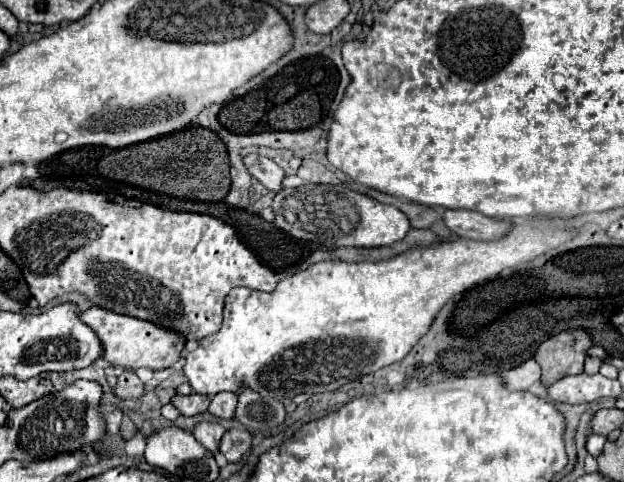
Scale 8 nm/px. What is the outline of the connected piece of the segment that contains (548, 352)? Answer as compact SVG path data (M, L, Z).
M566 330L542 342L534 354L542 366L542 382L550 386L564 376L582 374L590 348L592 336L586 330Z

